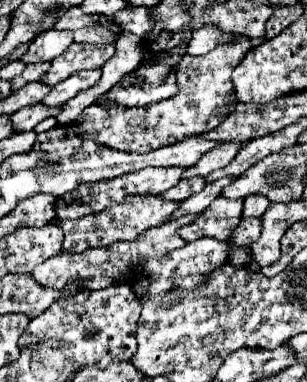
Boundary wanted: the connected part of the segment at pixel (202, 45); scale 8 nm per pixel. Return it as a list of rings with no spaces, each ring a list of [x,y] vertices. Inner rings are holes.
[[[208,25],[208,27],[192,33],[192,39],[190,39],[190,45],[188,45],[188,53],[204,55],[204,53],[208,53],[210,49],[214,49],[220,43],[230,43],[230,39],[234,39],[234,35],[220,33],[220,29],[212,29]]]

